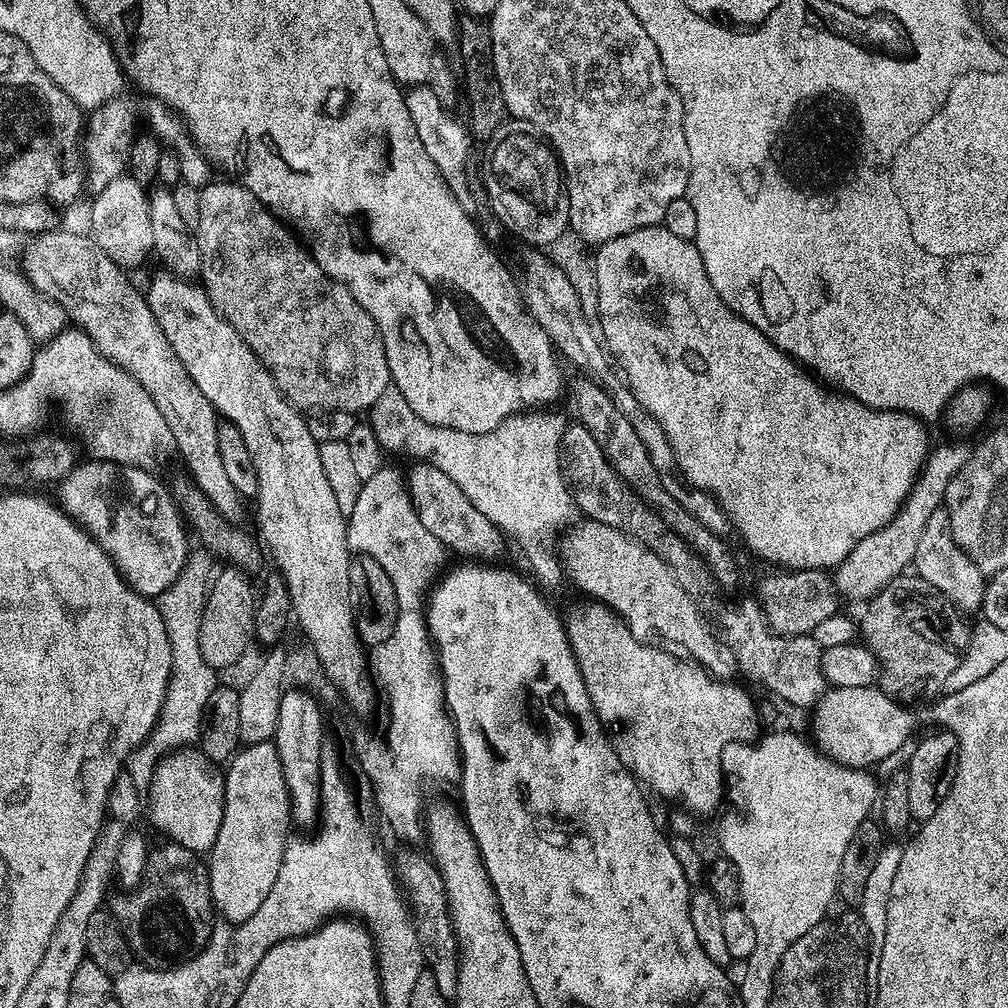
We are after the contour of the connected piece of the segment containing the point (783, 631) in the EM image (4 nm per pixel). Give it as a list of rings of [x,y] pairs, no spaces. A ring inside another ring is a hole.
[[[805,568],[803,570],[792,570],[789,571],[787,574],[780,574],[784,576],[768,576],[765,578],[764,581],[760,584],[760,594],[758,593],[758,608],[765,620],[768,621],[769,628],[777,632],[780,636],[806,636],[812,633],[818,626],[820,622],[826,622],[826,618],[830,618],[831,616],[837,615],[838,609],[836,608],[840,604],[840,600],[842,601],[841,593],[838,591],[836,584],[834,583],[833,577],[829,575],[827,571],[824,570],[817,570],[814,568]]]

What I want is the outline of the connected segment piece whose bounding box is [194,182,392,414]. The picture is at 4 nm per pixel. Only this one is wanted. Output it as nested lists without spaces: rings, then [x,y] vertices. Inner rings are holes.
[[[209,182],[199,189],[200,205],[194,217],[194,235],[200,251],[198,276],[210,302],[238,330],[241,339],[274,377],[280,395],[289,404],[300,410],[317,408],[314,410],[320,414],[367,413],[392,384],[384,343],[370,314],[352,297],[345,284],[339,284],[320,269],[311,251],[261,200],[254,198],[243,184],[228,183],[232,184]]]

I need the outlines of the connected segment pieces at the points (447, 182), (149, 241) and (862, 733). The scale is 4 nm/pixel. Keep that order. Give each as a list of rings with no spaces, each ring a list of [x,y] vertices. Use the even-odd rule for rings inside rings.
[[[429,86],[415,87],[407,95],[410,122],[414,122],[417,140],[425,151],[426,158],[433,163],[437,174],[443,180],[445,187],[451,189],[453,199],[460,205],[467,205],[469,184],[463,182],[468,174],[468,144],[470,133],[463,123],[460,124],[454,117],[448,116],[445,103],[441,101]]]
[[[121,174],[114,182],[110,182],[105,188],[99,189],[95,193],[96,201],[92,204],[92,236],[97,248],[105,252],[119,268],[133,270],[143,262],[147,256],[153,255],[154,246],[154,226],[150,222],[150,203],[149,193],[145,185],[138,183],[135,178],[129,174]]]
[[[876,686],[831,687],[815,705],[812,732],[816,735],[815,743],[825,756],[847,768],[868,770],[871,764],[879,762],[880,748],[907,742],[912,732],[912,711],[911,707],[887,696]]]

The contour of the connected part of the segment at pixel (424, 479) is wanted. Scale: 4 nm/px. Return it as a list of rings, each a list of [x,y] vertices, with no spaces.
[[[416,462],[411,466],[413,468],[408,472],[408,480],[406,476],[406,495],[422,526],[426,526],[426,530],[430,530],[430,534],[434,534],[434,538],[438,538],[445,549],[453,548],[460,558],[475,558],[480,562],[495,561],[492,559],[503,550],[506,540],[494,522],[490,522],[482,510],[477,510],[474,502],[470,502],[470,498],[458,490],[455,482],[442,474],[442,470],[427,462]]]

